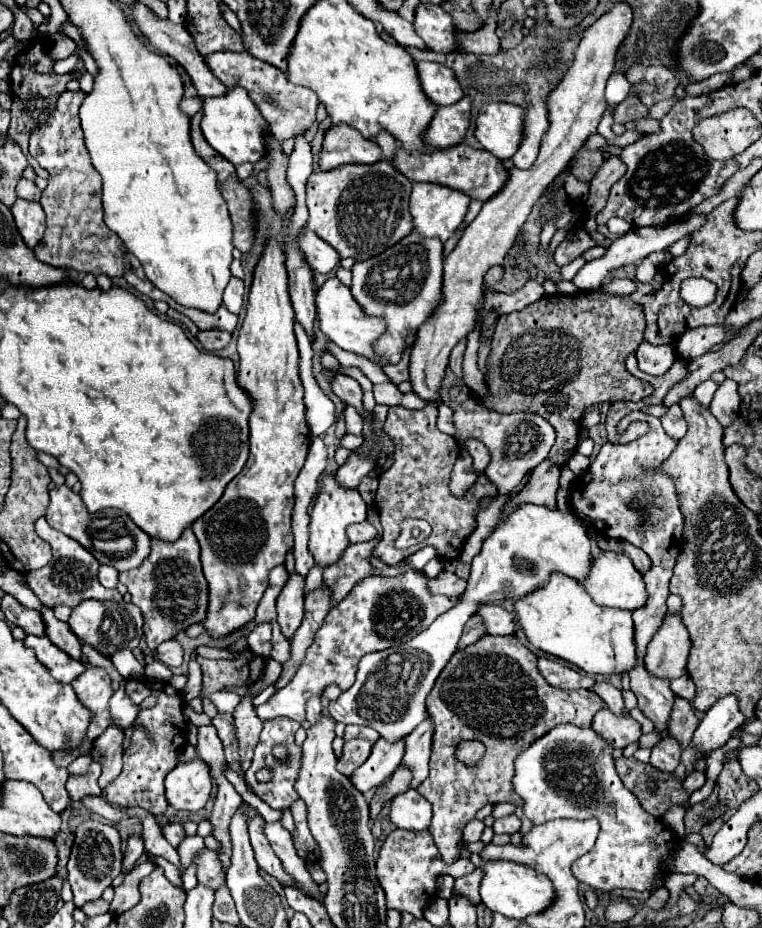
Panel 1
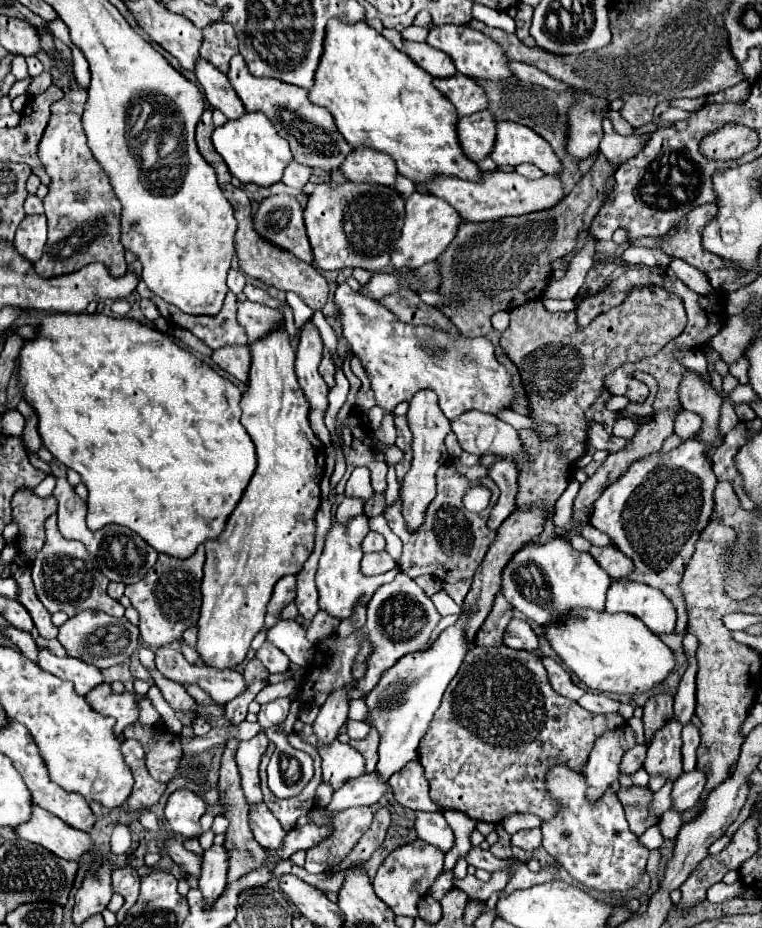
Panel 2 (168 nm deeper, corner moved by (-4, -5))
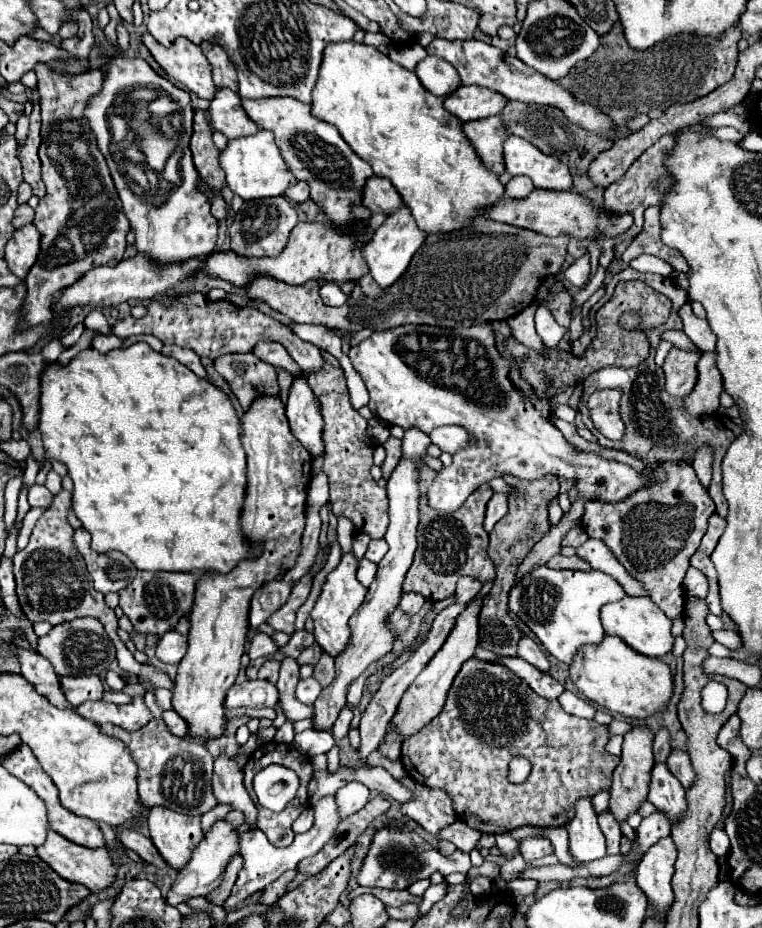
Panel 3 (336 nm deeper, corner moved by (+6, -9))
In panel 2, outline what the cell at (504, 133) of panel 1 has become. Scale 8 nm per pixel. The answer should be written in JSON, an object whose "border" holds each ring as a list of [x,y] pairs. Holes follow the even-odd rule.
{"border":[[[517,122],[497,124],[497,142],[491,158],[497,166],[519,166],[523,162],[529,162],[549,176],[563,172],[561,160],[555,156],[551,146],[541,136],[533,134],[531,128],[525,128]]]}

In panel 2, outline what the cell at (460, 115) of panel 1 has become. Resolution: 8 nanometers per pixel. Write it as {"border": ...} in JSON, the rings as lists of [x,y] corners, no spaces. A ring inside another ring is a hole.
{"border":[[[481,110],[477,114],[459,118],[457,122],[459,130],[459,142],[467,158],[481,162],[487,158],[495,146],[495,118],[489,110]]]}

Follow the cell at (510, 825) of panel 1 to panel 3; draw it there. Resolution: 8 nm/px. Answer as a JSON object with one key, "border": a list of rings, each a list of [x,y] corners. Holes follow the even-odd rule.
{"border":[[[535,836],[535,840],[521,840],[519,842],[519,850],[521,850],[525,862],[531,862],[535,858],[541,858],[541,856],[553,852],[549,840],[547,838],[539,838],[539,836]]]}

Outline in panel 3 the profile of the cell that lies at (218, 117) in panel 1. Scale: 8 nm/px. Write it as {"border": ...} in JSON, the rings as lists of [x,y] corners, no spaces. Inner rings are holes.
{"border":[[[259,130],[251,136],[229,140],[219,154],[219,164],[227,174],[229,188],[243,200],[281,196],[283,190],[295,182],[295,176],[289,172],[285,160],[281,158],[281,152],[273,140],[273,132],[269,130]]]}

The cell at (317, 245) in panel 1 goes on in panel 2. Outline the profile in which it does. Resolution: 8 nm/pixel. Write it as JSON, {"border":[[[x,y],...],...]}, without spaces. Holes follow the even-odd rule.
{"border":[[[273,194],[261,200],[253,216],[255,232],[269,244],[293,254],[297,260],[311,262],[311,244],[305,234],[303,206],[291,194]]]}

